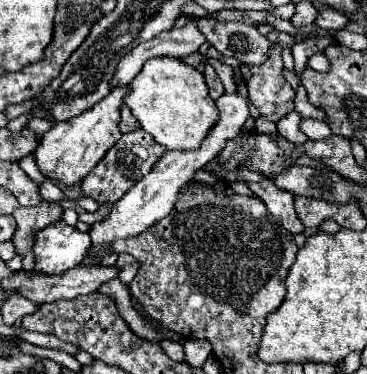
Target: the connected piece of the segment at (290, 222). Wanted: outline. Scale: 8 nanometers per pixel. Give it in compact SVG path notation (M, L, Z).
M263 179L259 183L251 183L249 189L265 203L267 211L271 213L271 217L283 225L287 231L291 231L293 235L303 233L305 227L299 221L295 207L293 207L293 199L295 195L289 191L283 191L279 187L275 187L275 183L271 179Z

